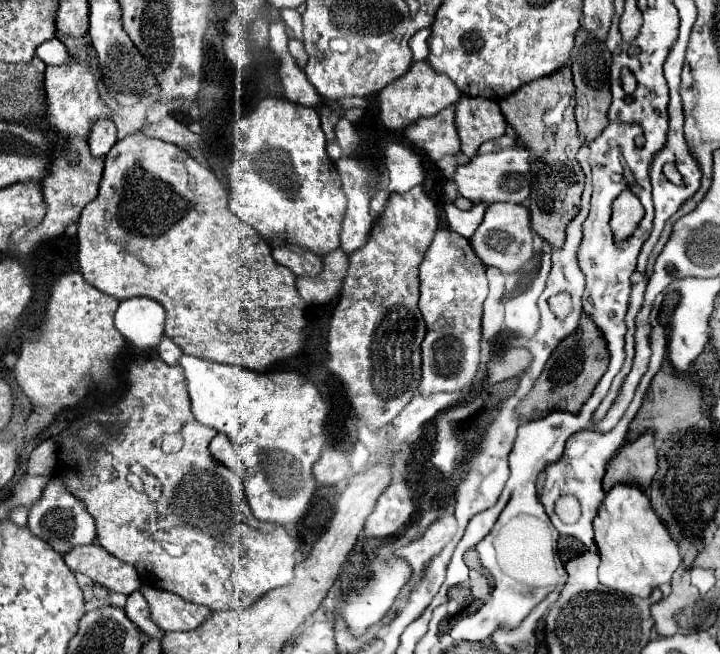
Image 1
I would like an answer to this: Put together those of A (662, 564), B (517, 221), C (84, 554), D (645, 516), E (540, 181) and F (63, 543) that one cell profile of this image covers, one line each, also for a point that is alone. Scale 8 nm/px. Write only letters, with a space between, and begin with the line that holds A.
A D
B
C
E
F

